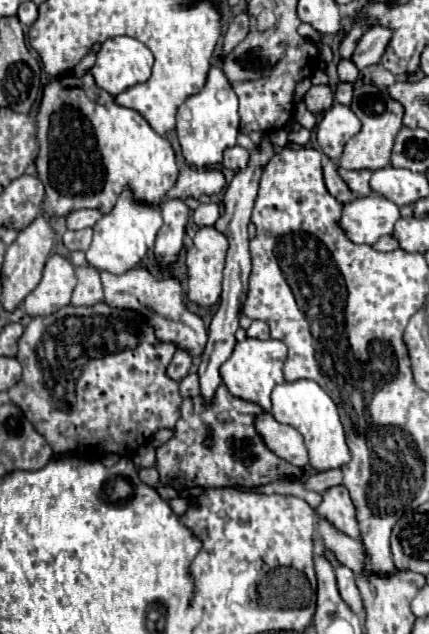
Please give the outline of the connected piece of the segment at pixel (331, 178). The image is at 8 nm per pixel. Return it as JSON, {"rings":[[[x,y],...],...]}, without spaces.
{"rings":[[[324,156],[322,158],[322,170],[324,170],[326,188],[328,188],[328,192],[336,200],[340,200],[342,204],[346,204],[346,202],[352,202],[356,198],[356,196],[352,196],[352,190],[346,186],[346,182],[338,176],[338,164],[336,164],[336,160]]]}

